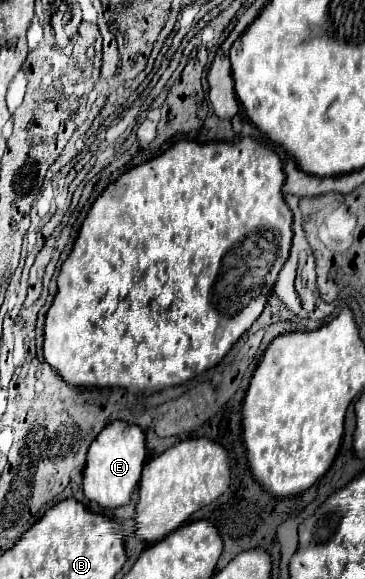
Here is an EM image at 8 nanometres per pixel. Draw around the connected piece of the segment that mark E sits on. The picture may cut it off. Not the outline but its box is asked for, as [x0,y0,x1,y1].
[84,420,146,508]

